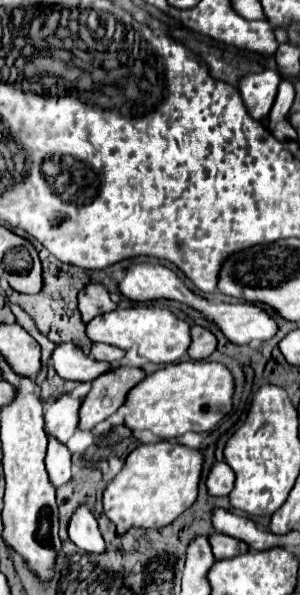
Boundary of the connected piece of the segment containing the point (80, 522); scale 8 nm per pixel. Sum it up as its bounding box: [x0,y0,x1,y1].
[68,505,104,553]

